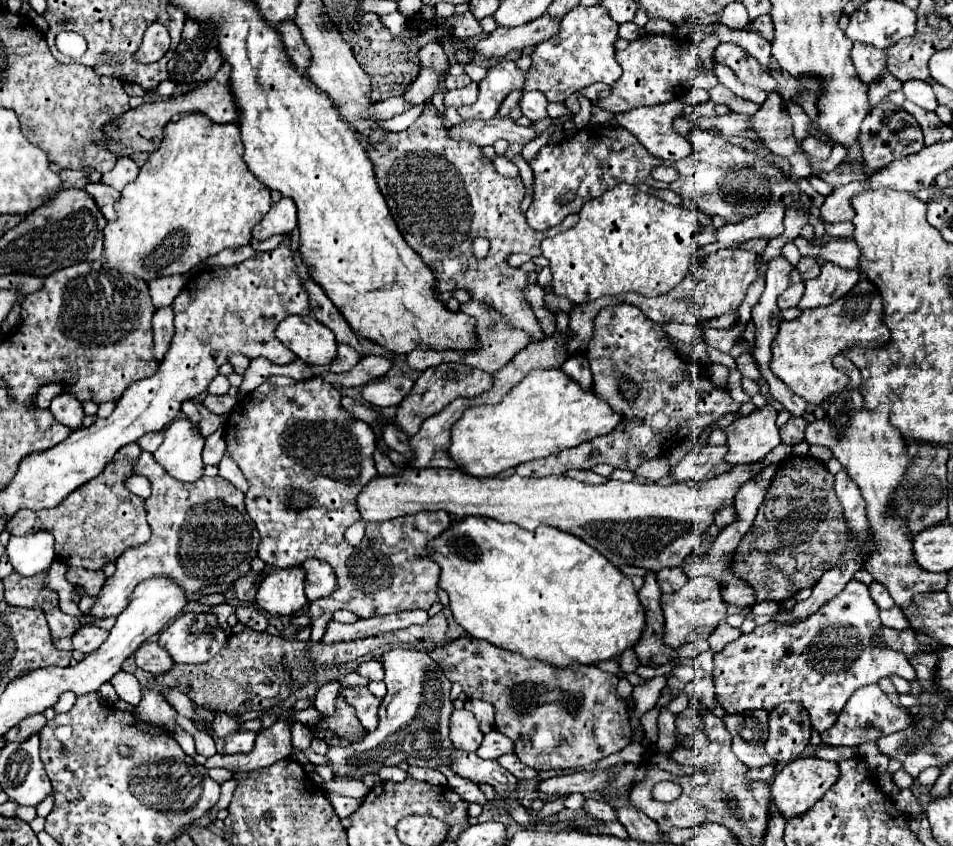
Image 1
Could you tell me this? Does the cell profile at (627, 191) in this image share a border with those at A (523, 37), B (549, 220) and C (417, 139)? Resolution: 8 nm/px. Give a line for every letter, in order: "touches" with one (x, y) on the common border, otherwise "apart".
A: apart
B: touches (606, 191)
C: touches (558, 233)

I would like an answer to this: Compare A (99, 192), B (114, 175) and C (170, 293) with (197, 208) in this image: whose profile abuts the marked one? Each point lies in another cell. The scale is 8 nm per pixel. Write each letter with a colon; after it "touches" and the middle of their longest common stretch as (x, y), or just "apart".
A: touches (114, 209)
B: touches (133, 180)
C: touches (168, 275)

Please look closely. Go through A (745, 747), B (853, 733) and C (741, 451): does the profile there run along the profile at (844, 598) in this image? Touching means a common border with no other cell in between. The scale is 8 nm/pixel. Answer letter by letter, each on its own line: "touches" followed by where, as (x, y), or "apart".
A: touches (746, 711)
B: touches (846, 704)
C: apart

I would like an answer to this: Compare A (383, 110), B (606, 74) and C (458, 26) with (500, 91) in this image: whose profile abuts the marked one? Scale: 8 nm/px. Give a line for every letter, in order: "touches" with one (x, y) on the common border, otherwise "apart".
A: apart
B: touches (524, 79)
C: apart

